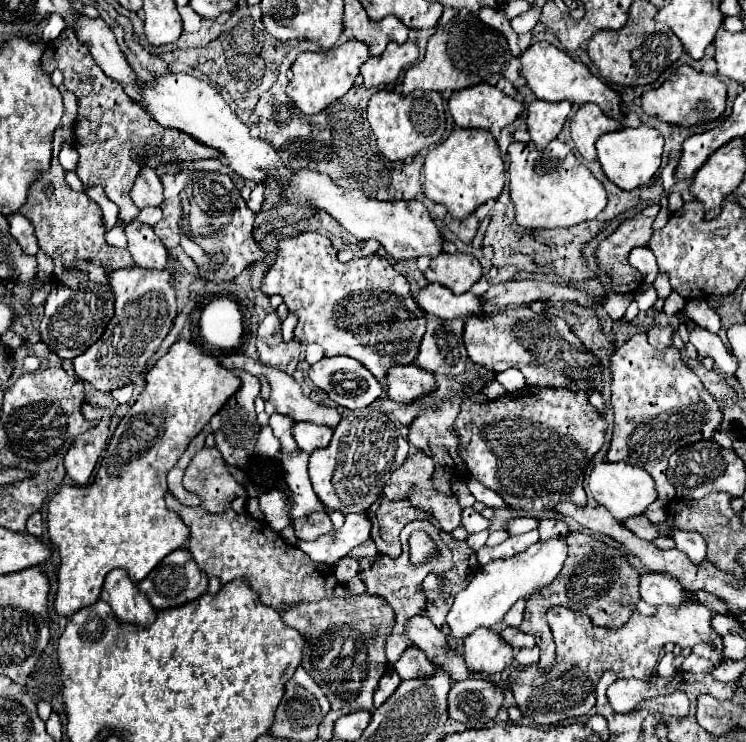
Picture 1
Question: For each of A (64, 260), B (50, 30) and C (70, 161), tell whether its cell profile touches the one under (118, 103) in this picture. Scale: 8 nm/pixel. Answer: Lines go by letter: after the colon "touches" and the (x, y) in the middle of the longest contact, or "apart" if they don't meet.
A: touches (72, 134)
B: touches (57, 36)
C: touches (77, 156)

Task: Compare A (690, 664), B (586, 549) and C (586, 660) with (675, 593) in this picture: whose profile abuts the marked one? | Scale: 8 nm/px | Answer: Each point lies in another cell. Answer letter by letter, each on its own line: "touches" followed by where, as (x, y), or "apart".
A: apart
B: touches (638, 586)
C: touches (671, 604)

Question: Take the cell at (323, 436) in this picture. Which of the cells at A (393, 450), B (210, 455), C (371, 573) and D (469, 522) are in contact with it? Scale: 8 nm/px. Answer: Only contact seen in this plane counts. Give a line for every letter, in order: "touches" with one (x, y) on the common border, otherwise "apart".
A: touches (326, 445)
B: apart
C: apart
D: apart

